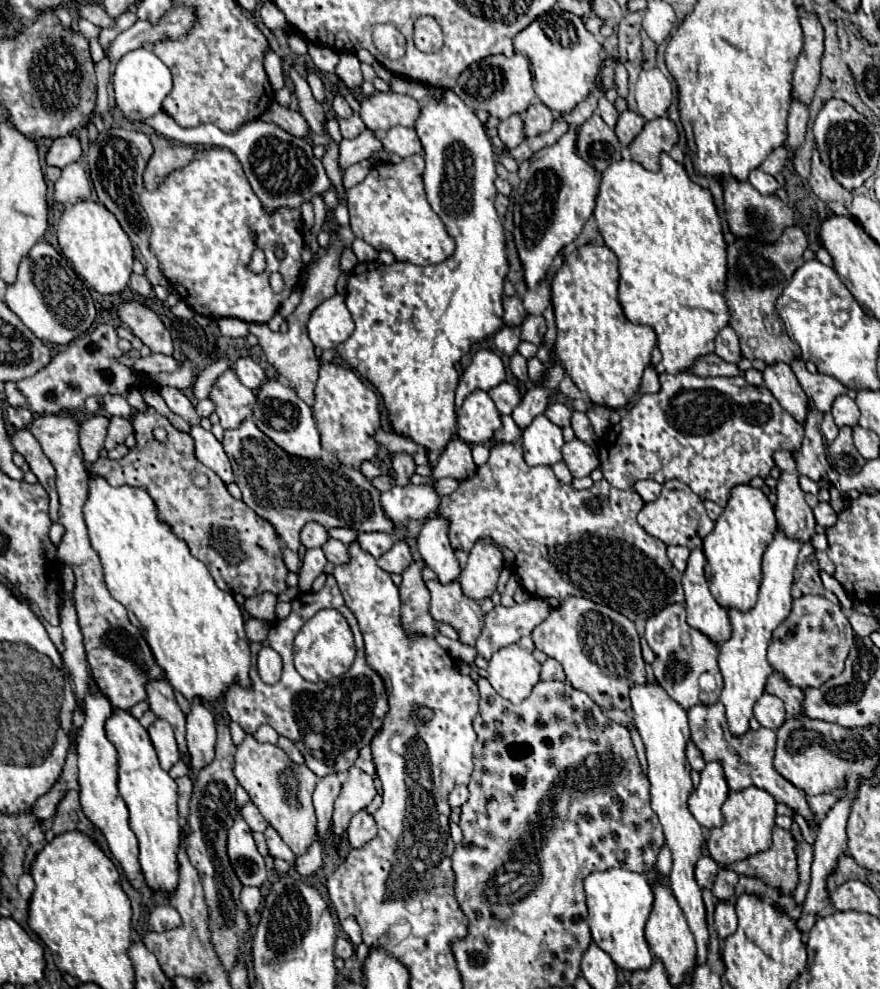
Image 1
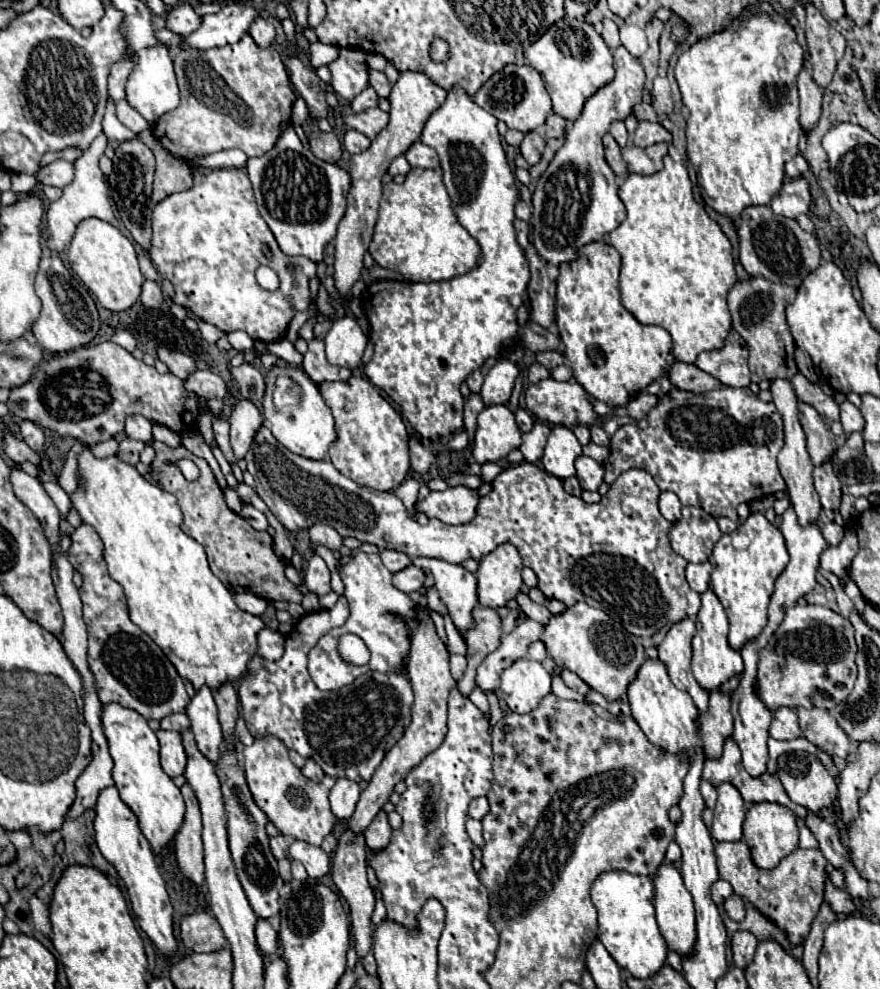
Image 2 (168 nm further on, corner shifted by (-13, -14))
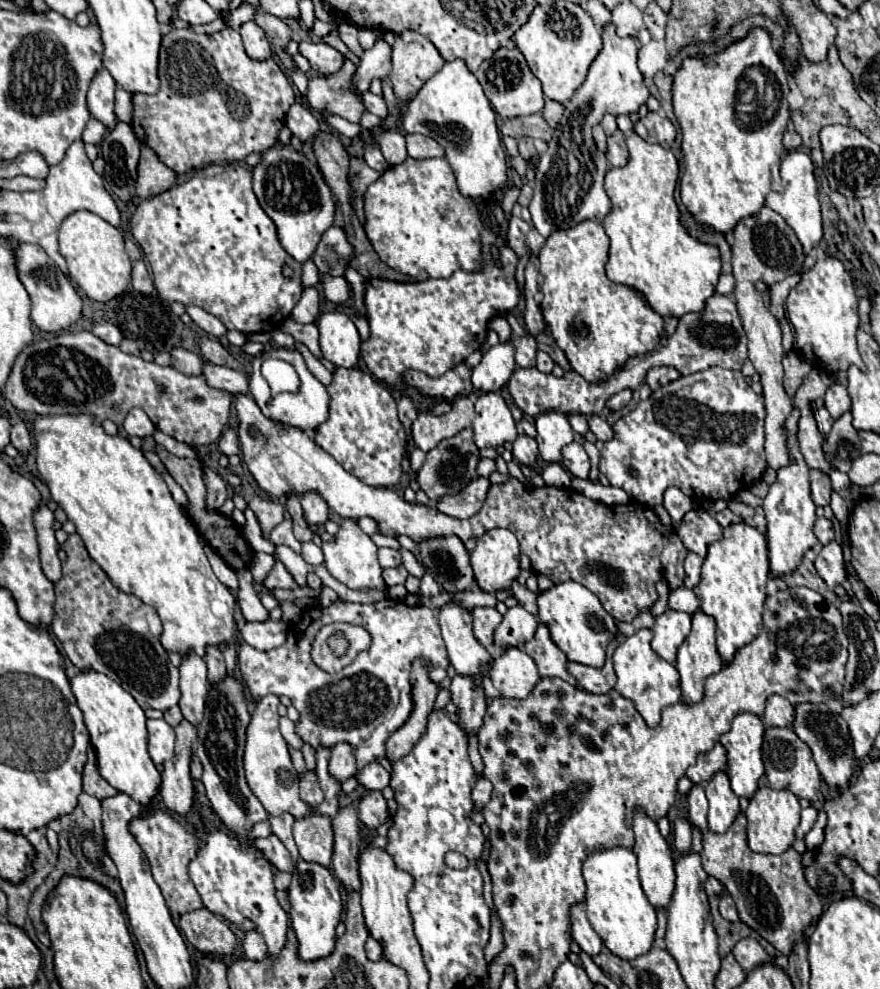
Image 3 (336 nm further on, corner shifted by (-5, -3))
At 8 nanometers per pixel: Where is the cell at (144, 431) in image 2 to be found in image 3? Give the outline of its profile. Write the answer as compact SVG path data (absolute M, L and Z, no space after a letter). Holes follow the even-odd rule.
M132 409L124 421L124 429L128 435L136 435L136 437L150 437L154 435L156 427L150 423L148 415L142 409Z

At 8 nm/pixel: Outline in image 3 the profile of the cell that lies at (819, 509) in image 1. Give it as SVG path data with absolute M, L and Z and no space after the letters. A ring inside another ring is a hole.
M818 517L814 523L814 535L818 537L818 541L822 545L830 543L830 539L834 539L834 529L832 529L832 521L826 517Z

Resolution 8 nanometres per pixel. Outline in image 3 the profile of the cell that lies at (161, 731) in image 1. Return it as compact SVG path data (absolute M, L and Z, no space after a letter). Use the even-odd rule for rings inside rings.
M148 719L148 753L156 765L174 757L174 729L164 719Z

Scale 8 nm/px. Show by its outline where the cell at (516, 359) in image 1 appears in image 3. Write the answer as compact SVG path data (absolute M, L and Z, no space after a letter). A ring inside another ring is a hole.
M526 335L526 337L518 339L516 363L520 367L532 367L536 363L536 339L532 335Z

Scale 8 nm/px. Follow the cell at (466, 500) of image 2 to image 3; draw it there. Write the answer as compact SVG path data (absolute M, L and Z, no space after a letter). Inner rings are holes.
M478 477L460 495L444 497L440 503L436 503L436 507L438 507L438 511L442 511L450 517L468 519L482 509L482 503L486 501L490 485L492 483L488 477Z

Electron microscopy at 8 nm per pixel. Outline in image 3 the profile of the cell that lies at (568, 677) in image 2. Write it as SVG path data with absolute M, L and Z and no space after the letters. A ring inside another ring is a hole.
M617 631L614 639L607 647L607 658L604 667L596 669L596 667L588 667L588 665L582 665L582 663L568 661L568 665L566 665L568 673L578 681L578 685L584 691L590 691L590 693L608 693L608 691L612 691L614 685L616 685L616 675L614 675L614 667L612 667L612 656L616 647L623 641L622 637L618 637Z

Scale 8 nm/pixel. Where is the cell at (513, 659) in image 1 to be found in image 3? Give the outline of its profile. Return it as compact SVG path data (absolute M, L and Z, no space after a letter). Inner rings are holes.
M510 647L494 661L490 681L502 697L526 699L540 681L540 675L534 659L528 653L520 651L518 647Z

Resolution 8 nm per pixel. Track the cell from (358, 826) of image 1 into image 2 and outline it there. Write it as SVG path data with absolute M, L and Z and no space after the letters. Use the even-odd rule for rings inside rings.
M378 812L376 818L370 822L370 826L366 828L364 836L366 836L366 844L370 850L382 850L388 846L390 842L390 824L388 824L388 818L386 818L386 812Z

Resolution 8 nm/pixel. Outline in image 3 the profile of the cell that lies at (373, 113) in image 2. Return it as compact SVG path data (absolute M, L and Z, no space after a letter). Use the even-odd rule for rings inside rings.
M346 61L334 75L310 77L308 91L304 93L308 105L314 109L326 109L350 123L360 123L364 103L348 89L348 79L352 77L354 67L356 65L352 61Z

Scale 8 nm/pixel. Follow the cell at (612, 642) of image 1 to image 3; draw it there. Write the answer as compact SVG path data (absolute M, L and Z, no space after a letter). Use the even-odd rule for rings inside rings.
M574 581L556 583L548 591L538 593L538 621L548 625L554 643L570 661L590 667L602 667L606 659L606 647L616 635L616 623L604 611L598 597Z

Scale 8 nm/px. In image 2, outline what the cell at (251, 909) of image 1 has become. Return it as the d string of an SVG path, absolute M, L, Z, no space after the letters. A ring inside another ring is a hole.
M258 918L256 940L258 940L258 948L264 954L276 954L278 952L278 934L276 934L276 930L268 918Z

